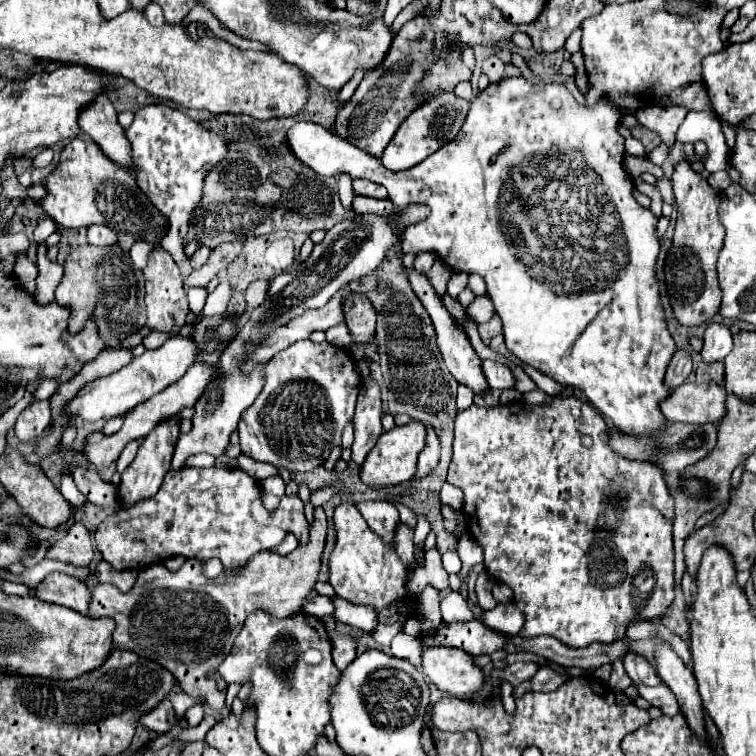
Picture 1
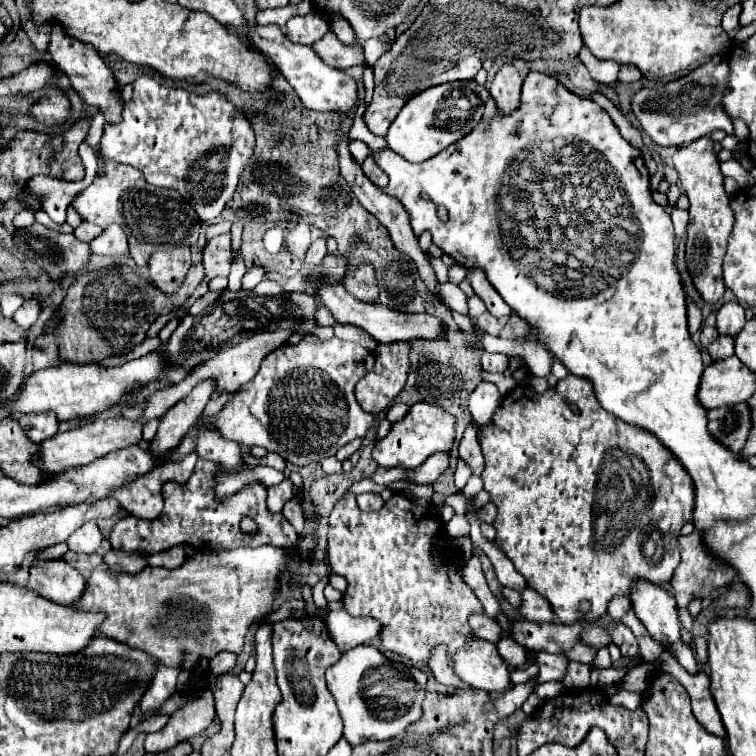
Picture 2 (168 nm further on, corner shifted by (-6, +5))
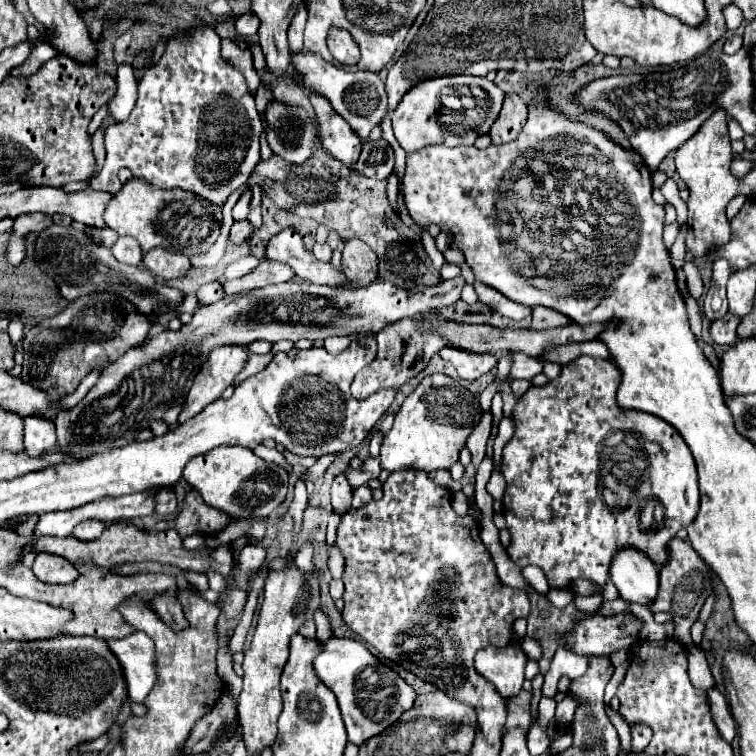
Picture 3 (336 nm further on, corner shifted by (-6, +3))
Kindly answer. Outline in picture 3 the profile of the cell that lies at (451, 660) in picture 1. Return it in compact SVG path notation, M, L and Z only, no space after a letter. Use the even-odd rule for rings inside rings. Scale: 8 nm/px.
M521 618L517 628L517 638L513 640L513 646L497 648L489 646L481 652L477 652L477 672L481 672L489 682L497 686L497 692L503 698L513 698L521 692L525 682L525 664L527 656L521 648L521 638L525 638L527 622Z

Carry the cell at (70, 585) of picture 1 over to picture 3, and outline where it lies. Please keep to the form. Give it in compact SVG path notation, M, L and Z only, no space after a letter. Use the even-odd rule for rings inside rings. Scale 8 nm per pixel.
M47 552L37 554L33 562L33 574L41 582L49 582L49 584L69 584L79 576L77 568L69 560Z

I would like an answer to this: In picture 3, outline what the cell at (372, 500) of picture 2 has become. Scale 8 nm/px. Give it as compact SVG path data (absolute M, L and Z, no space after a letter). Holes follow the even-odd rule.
M363 484L363 486L359 486L359 488L353 490L353 506L359 508L361 504L365 504L369 500L371 500L371 488L367 484Z

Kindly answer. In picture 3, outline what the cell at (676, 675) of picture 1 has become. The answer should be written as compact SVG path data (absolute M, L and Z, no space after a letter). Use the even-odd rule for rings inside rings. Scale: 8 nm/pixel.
M625 546L613 554L609 578L623 600L651 604L653 596L657 596L657 576L659 568L645 552Z

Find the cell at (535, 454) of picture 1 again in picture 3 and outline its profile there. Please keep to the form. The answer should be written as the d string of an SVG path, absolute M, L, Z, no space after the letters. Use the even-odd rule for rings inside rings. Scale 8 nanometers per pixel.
M579 356L577 360L563 364L561 374L545 386L529 386L513 410L515 434L505 444L501 462L501 470L507 480L503 506L507 530L511 532L507 552L519 566L541 566L551 588L569 586L581 576L603 586L609 580L609 556L613 556L621 544L637 544L637 548L649 552L653 560L663 564L669 540L685 528L685 524L691 524L699 510L699 506L689 506L685 498L689 478L695 472L695 460L689 446L665 420L653 414L619 408L615 400L619 382L621 370L613 360ZM601 484L605 498L601 496ZM631 494L633 500L629 502L627 498ZM609 504L621 504L625 508L609 508Z

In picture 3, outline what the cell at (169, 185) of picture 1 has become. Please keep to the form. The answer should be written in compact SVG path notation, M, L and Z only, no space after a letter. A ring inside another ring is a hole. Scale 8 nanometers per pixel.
M195 20L195 26L185 30L173 30L169 36L165 54L149 68L139 82L139 98L125 122L109 126L105 132L107 158L101 172L91 178L89 186L97 191L115 194L121 188L117 172L129 168L133 176L147 180L157 188L181 188L195 192L213 204L225 204L227 196L243 186L253 168L259 164L259 136L263 124L255 108L255 98L247 88L243 74L221 56L219 34L203 20Z

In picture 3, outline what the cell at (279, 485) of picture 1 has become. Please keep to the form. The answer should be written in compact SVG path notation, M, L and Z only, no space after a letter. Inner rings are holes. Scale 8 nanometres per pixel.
M219 446L205 454L195 456L183 470L183 478L203 496L203 500L229 514L233 520L237 518L267 518L281 506L287 496L289 476L287 472L273 464L257 464L259 458L249 448L241 446Z

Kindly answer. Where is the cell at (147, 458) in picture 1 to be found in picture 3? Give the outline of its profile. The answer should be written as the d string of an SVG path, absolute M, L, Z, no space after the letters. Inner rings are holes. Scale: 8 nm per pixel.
M215 346L195 376L195 384L187 394L185 408L181 410L179 424L199 414L207 404L221 398L223 390L233 384L235 376L247 364L247 346Z

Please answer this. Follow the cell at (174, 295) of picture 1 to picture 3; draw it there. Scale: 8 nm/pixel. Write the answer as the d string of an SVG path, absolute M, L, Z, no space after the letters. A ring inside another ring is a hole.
M153 248L151 252L147 252L143 256L143 266L149 268L157 278L163 278L163 280L181 278L191 268L189 258L185 254L169 252L165 248Z

